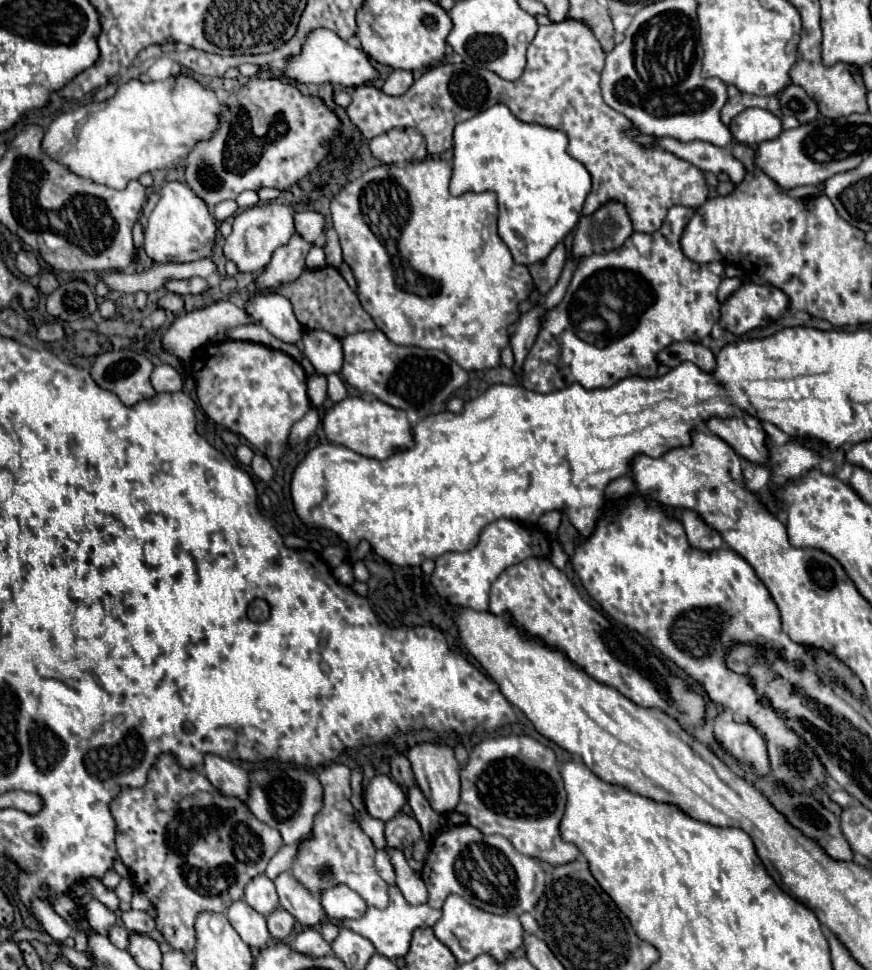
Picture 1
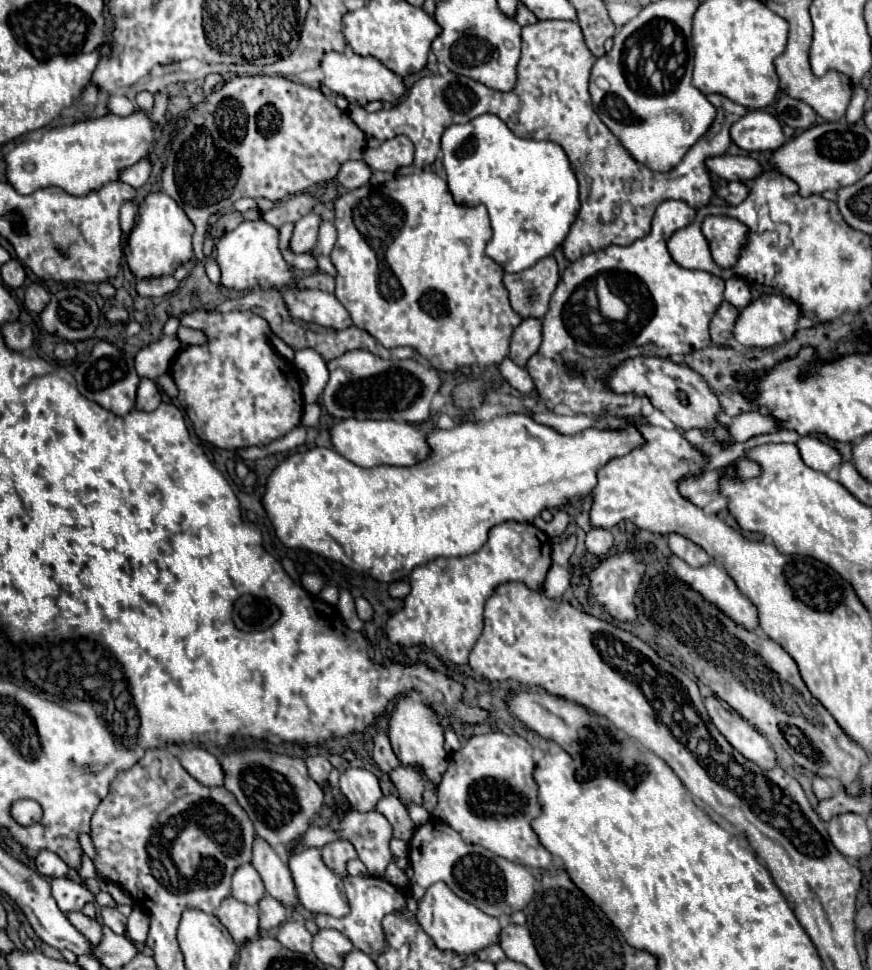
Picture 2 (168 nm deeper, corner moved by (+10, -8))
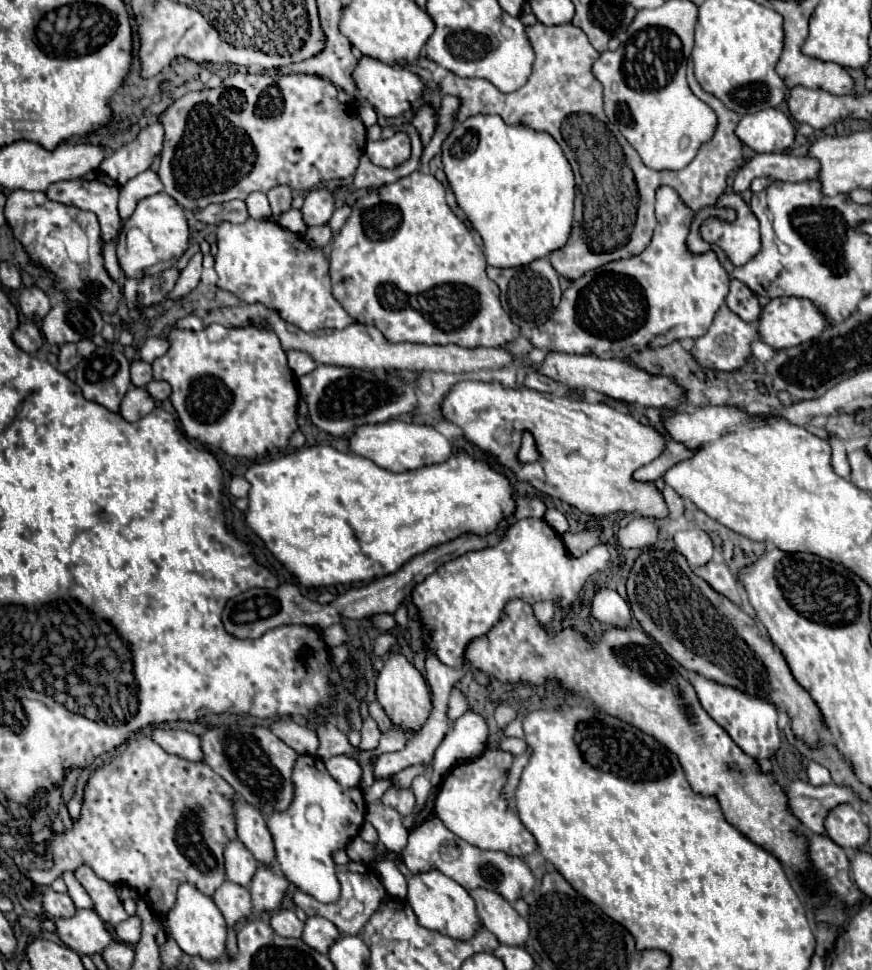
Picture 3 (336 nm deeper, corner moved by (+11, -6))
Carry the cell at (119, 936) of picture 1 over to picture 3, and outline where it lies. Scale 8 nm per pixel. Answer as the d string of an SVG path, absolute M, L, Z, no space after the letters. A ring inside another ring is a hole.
M44 888L42 906L44 906L46 914L50 914L50 916L70 916L76 910L76 906L72 904L72 898L68 894L54 892L52 888Z

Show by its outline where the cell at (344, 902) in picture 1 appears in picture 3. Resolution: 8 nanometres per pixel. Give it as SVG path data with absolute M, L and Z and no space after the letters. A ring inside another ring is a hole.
M300 754L292 768L292 784L294 798L290 806L284 812L272 812L266 818L274 840L276 862L282 874L302 892L320 902L336 902L340 886L334 874L336 864L332 852L344 848L348 840L358 836L366 816L366 802L356 788L342 788L334 778L330 778L320 756Z

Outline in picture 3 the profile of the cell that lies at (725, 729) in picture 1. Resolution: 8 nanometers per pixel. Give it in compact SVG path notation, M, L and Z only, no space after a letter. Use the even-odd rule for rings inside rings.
M696 674L696 678L692 678L692 686L696 688L702 708L712 716L712 720L716 724L720 724L730 734L730 738L736 742L736 746L740 750L744 750L752 758L772 758L776 754L776 750L780 746L780 732L776 726L778 714L776 714L776 708L772 702L762 700L758 696L750 696L738 688L718 684L700 674Z

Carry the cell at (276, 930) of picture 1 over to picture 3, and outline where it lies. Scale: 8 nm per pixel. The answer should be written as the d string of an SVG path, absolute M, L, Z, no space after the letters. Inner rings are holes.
M258 864L254 878L250 882L252 906L258 912L276 910L284 898L286 888L288 888L288 880L282 874L278 874L272 866Z

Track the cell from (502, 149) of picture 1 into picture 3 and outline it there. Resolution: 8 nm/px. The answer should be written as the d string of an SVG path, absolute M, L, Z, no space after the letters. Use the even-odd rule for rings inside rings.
M498 114L472 116L460 122L442 144L442 164L460 210L484 240L484 256L490 266L526 266L562 248L572 226L574 174L554 138L522 124L508 126Z

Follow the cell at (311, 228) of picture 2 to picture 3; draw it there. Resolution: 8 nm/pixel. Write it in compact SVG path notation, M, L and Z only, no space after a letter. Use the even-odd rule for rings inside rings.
M320 188L320 190L310 190L304 198L304 206L302 206L302 214L304 214L304 222L308 226L322 226L330 220L332 212L334 212L334 192Z

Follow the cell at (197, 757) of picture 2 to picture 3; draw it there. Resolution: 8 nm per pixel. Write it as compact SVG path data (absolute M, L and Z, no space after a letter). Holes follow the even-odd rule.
M154 726L148 734L156 744L160 744L168 754L182 756L186 760L198 762L202 760L200 752L200 738L192 732L186 730L176 730L176 728L158 728Z

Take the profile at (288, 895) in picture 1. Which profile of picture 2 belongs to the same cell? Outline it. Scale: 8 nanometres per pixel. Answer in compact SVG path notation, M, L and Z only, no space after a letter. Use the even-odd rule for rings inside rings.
M257 838L255 844L253 844L251 864L259 872L269 896L273 896L275 900L285 904L287 908L297 908L299 906L295 884L293 884L291 872L287 868L287 862L279 856L279 852L275 852L261 838Z

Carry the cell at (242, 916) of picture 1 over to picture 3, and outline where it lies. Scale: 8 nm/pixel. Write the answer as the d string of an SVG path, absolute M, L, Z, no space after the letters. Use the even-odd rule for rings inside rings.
M224 880L216 892L212 894L216 906L220 908L220 912L224 914L226 922L230 926L240 924L244 918L248 918L252 914L252 902L250 902L250 892L248 888L234 884L230 880Z

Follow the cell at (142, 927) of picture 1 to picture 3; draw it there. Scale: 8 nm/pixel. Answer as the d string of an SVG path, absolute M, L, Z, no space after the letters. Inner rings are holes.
M82 864L80 868L76 868L74 876L84 886L84 890L90 894L90 898L94 902L94 910L98 912L98 916L104 922L118 924L118 922L128 918L128 914L126 914L126 910L122 906L122 900L116 894L114 884L98 878L88 864Z

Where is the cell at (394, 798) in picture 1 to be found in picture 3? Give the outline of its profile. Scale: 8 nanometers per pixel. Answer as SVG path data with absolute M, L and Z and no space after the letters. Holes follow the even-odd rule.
M332 756L326 762L326 770L330 772L330 776L346 786L346 788L358 788L360 786L360 778L362 778L362 768L354 758L348 756Z

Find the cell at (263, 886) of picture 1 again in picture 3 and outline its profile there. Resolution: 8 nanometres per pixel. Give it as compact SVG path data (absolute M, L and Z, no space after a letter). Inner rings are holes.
M230 840L224 848L224 864L228 880L238 882L240 886L248 886L250 878L254 876L254 866L258 866L258 860L240 840Z

